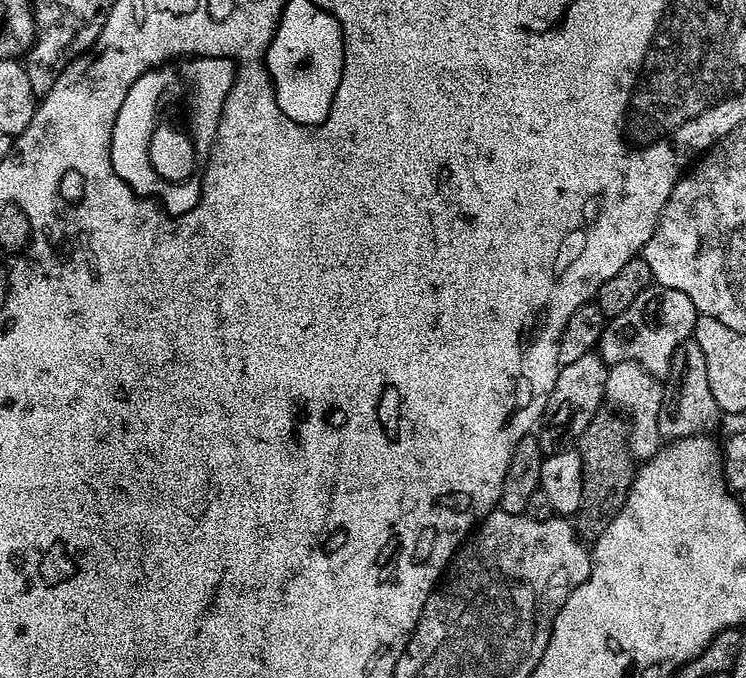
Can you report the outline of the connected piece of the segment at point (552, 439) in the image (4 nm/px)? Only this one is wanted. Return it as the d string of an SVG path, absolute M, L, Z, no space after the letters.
M595 351L582 354L575 362L560 365L560 373L554 382L554 390L550 390L548 401L544 407L544 415L538 424L540 451L561 452L564 448L575 445L579 441L582 430L590 426L590 418L601 411L606 397L604 387L608 377L609 365Z

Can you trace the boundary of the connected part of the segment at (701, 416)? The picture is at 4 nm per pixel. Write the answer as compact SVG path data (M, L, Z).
M694 338L684 340L678 346L678 350L674 350L668 367L664 388L664 408L658 414L658 434L668 442L681 440L687 436L698 436L712 430L708 428L714 427L720 419L722 419L720 407L718 402L714 402L714 394L710 390L710 378L706 378L706 357L702 355L702 346L698 346Z

